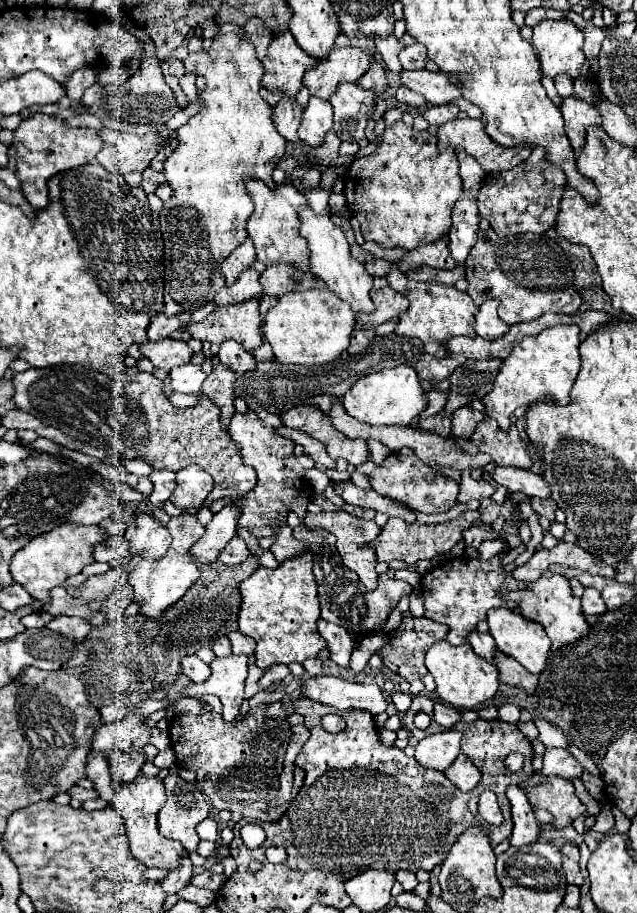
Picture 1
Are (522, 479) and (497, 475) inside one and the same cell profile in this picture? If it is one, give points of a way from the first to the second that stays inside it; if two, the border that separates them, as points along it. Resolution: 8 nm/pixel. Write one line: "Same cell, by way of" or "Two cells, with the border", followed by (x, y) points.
Same cell, by way of (510, 475)

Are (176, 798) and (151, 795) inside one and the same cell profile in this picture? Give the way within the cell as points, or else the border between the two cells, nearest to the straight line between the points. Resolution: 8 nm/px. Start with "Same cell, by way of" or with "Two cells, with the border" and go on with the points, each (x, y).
Two cells, with the border (163, 780), (166, 801), (157, 813), (158, 828), (161, 835), (180, 841), (180, 844), (185, 848), (186, 854)

